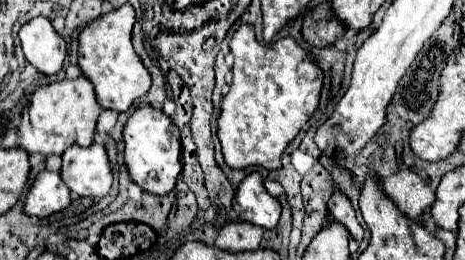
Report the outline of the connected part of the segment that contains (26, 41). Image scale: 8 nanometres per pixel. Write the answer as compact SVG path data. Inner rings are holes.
M36 17L22 25L20 41L26 61L44 75L56 75L66 57L66 41L54 31L50 19Z

